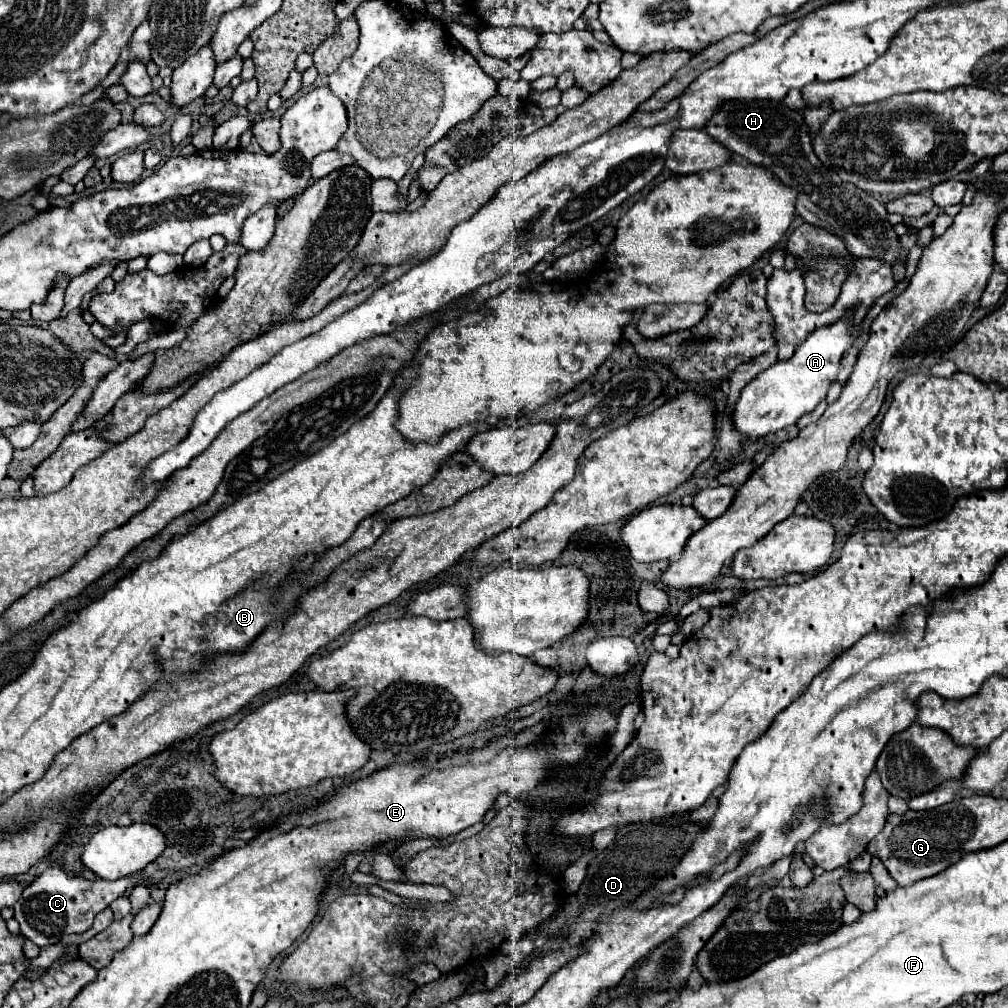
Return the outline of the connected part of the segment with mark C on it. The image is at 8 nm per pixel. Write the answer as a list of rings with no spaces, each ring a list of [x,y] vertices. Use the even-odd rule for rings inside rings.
[[[48,867],[22,891],[22,897],[14,905],[14,919],[20,923],[22,937],[30,939],[38,947],[54,945],[72,933],[84,933],[86,929],[90,929],[96,913],[106,909],[126,889],[144,885],[146,881],[148,877],[144,873],[134,873],[116,881],[88,881],[82,877],[68,877],[60,867]]]

